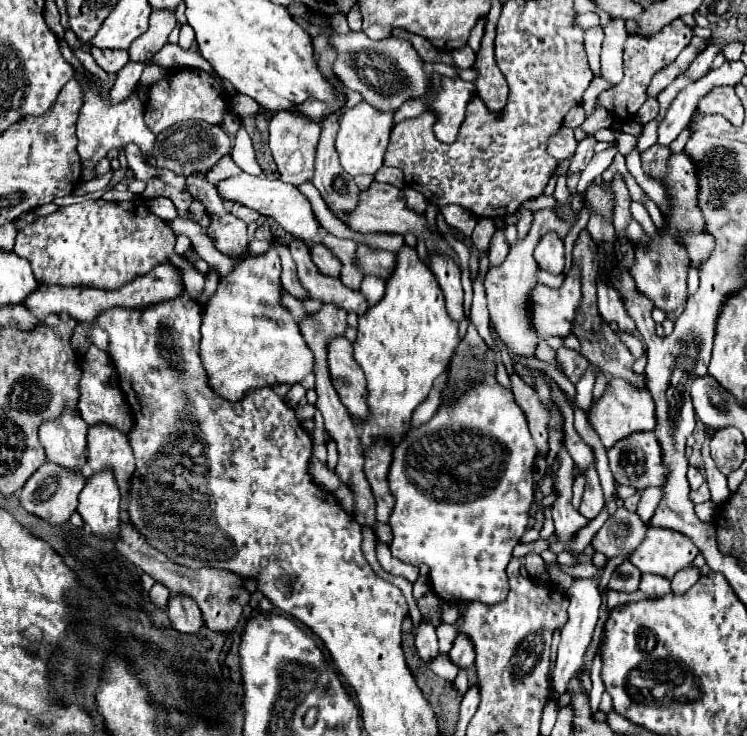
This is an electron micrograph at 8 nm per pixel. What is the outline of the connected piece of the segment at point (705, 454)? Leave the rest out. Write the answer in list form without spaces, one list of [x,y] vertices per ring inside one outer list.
[[[706,436],[706,442],[702,446],[702,460],[704,460],[704,470],[706,470],[706,482],[708,482],[708,488],[710,488],[710,494],[712,494],[712,502],[720,504],[720,502],[724,502],[730,496],[730,490],[726,486],[726,476],[718,472],[714,460],[710,458],[708,444],[710,444],[710,436]]]

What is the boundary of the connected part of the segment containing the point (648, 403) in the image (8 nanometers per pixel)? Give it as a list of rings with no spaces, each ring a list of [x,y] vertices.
[[[612,378],[606,386],[606,392],[600,402],[592,406],[590,412],[590,424],[598,432],[602,444],[606,448],[612,448],[618,440],[634,434],[634,432],[652,432],[656,428],[656,412],[654,412],[654,400],[648,388],[638,388],[622,378]]]

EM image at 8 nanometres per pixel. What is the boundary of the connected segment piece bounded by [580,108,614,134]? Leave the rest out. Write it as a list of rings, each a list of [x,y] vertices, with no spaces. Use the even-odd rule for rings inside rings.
[[[596,108],[594,110],[594,114],[588,118],[588,120],[584,120],[584,124],[580,126],[584,132],[590,132],[590,134],[594,134],[596,130],[600,130],[600,128],[609,128],[611,127],[614,118],[610,115],[609,112],[604,112],[602,108]]]

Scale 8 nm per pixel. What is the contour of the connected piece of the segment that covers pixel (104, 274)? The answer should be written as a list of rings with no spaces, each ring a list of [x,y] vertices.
[[[88,198],[78,204],[60,206],[54,214],[24,226],[16,236],[12,252],[30,262],[40,284],[114,290],[150,272],[156,264],[164,264],[168,254],[174,252],[174,238],[174,232],[146,208],[142,198],[130,202]]]

